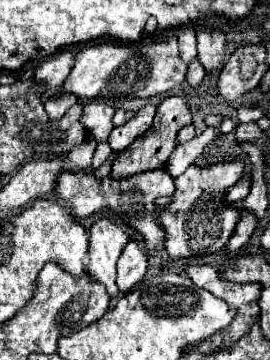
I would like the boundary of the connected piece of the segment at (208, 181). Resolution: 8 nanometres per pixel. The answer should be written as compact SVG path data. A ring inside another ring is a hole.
M242 161L218 163L202 169L190 165L180 177L174 177L176 193L172 195L172 203L160 209L160 223L166 231L166 251L172 259L212 255L228 243L240 215L236 209L222 209L218 205L222 203L224 191L242 177L242 167Z

